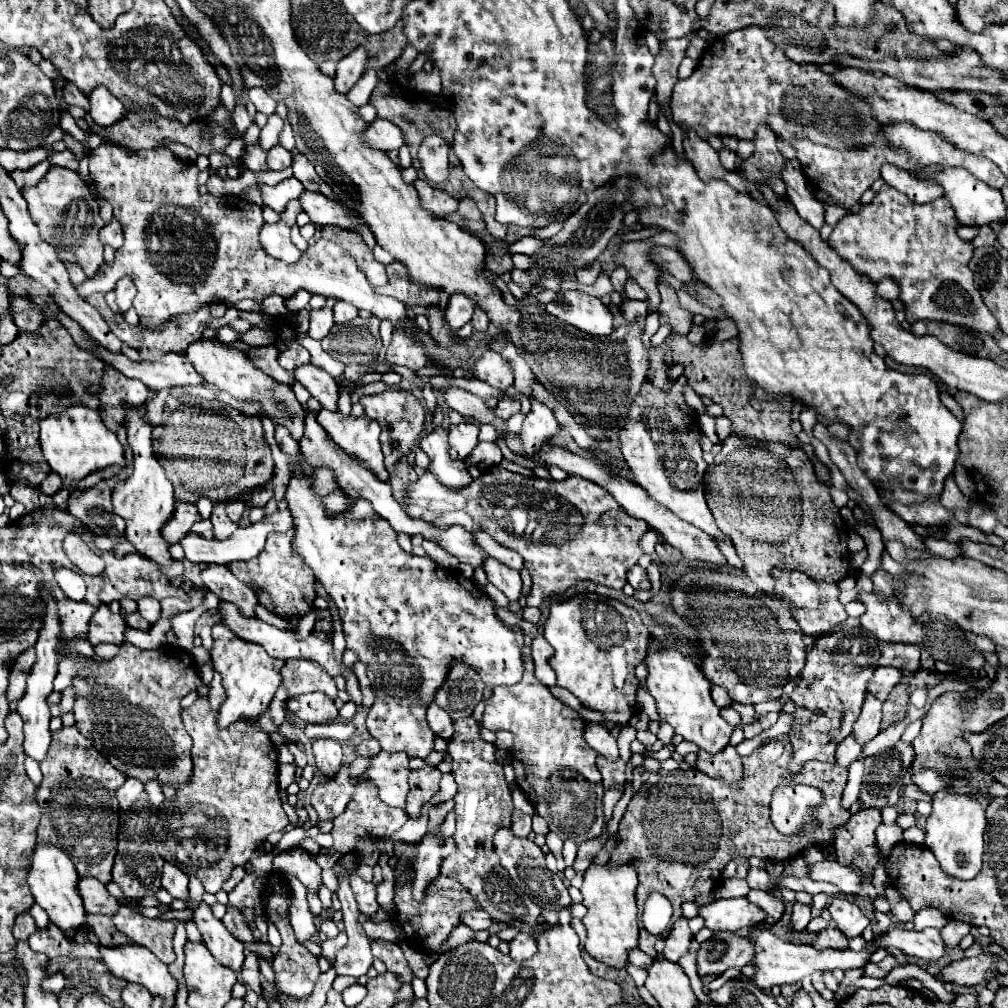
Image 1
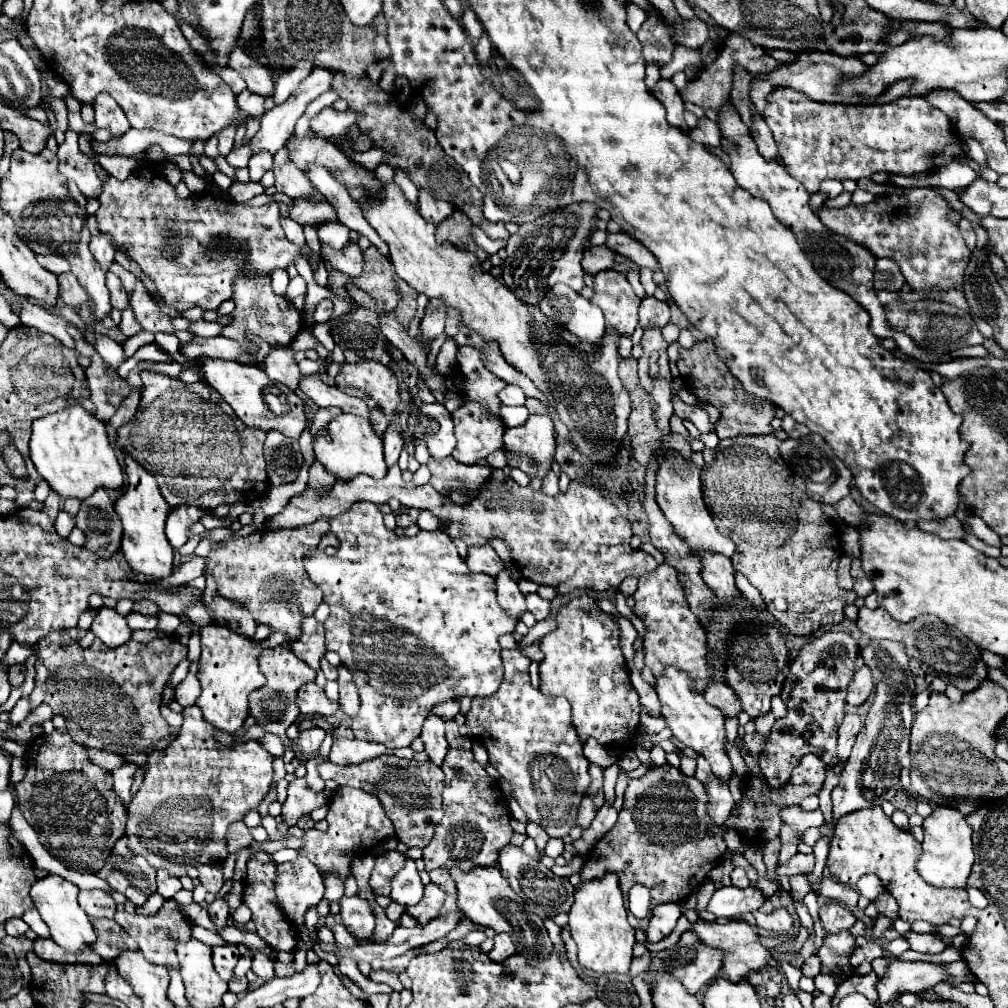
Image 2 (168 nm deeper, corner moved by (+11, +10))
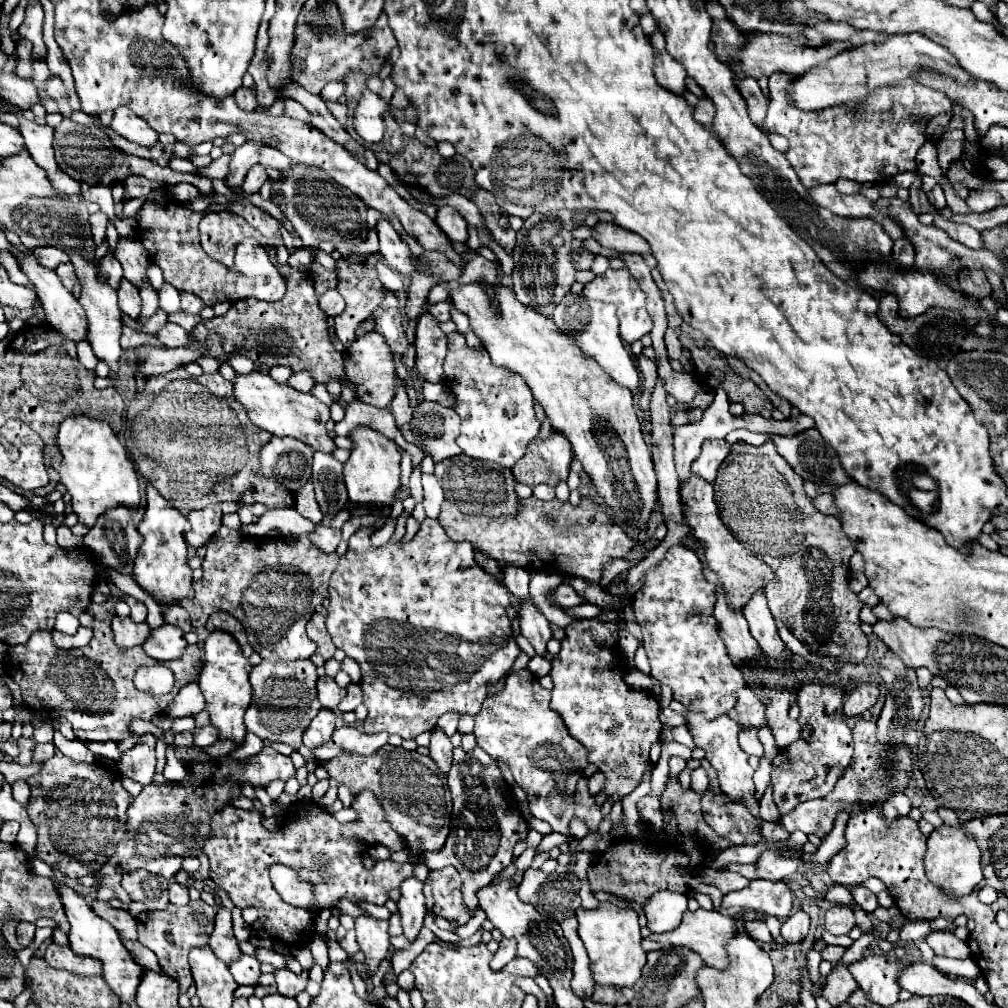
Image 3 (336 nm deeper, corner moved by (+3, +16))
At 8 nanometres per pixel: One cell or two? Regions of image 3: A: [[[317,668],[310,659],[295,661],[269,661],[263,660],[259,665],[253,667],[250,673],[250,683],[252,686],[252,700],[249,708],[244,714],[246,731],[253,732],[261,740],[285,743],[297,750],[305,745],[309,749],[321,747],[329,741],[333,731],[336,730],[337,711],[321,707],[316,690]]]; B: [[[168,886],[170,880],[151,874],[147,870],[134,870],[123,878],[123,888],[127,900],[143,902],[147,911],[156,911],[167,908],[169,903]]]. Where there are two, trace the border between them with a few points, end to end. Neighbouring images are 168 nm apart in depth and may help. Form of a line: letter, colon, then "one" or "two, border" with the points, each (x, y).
A: two, border (321, 707), (304, 729), (301, 737), (302, 743)
B: one

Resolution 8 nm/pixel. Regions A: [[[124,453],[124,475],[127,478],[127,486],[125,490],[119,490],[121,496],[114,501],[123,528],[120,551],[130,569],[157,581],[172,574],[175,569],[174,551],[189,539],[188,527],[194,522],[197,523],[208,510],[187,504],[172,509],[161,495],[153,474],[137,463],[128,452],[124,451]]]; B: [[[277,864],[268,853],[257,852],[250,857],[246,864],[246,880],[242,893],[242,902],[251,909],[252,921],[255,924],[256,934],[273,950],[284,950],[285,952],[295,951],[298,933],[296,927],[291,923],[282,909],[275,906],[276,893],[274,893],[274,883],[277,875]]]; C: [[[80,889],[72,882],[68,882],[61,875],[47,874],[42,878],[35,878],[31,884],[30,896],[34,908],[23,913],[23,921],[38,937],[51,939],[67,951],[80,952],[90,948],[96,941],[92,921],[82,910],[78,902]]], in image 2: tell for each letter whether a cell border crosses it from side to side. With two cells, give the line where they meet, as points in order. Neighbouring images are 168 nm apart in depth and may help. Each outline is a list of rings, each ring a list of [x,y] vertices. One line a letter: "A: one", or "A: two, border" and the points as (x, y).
A: two, border (171, 508), (167, 514), (163, 531), (174, 550)
B: one
C: two, border (35, 907), (40, 918), (48, 928), (50, 936)

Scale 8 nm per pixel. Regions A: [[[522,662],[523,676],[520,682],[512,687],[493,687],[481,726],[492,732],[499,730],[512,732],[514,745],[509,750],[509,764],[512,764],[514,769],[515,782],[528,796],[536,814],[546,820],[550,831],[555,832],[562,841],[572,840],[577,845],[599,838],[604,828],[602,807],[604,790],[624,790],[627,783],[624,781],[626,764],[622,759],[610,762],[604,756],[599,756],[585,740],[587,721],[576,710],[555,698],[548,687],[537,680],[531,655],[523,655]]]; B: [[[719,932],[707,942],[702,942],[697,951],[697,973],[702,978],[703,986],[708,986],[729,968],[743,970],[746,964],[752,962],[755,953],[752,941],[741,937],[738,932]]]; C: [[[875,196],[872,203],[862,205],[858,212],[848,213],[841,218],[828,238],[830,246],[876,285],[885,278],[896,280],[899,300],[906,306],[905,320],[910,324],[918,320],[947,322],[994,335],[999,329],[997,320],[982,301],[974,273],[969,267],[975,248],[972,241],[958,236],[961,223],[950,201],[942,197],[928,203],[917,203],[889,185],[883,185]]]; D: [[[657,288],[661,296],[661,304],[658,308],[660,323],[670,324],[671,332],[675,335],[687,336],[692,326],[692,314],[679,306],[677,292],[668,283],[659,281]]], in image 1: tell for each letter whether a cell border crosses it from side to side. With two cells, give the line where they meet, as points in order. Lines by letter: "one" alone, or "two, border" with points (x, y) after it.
A: two, border (598, 755), (596, 757), (596, 766), (604, 789)
B: one
C: one
D: one

